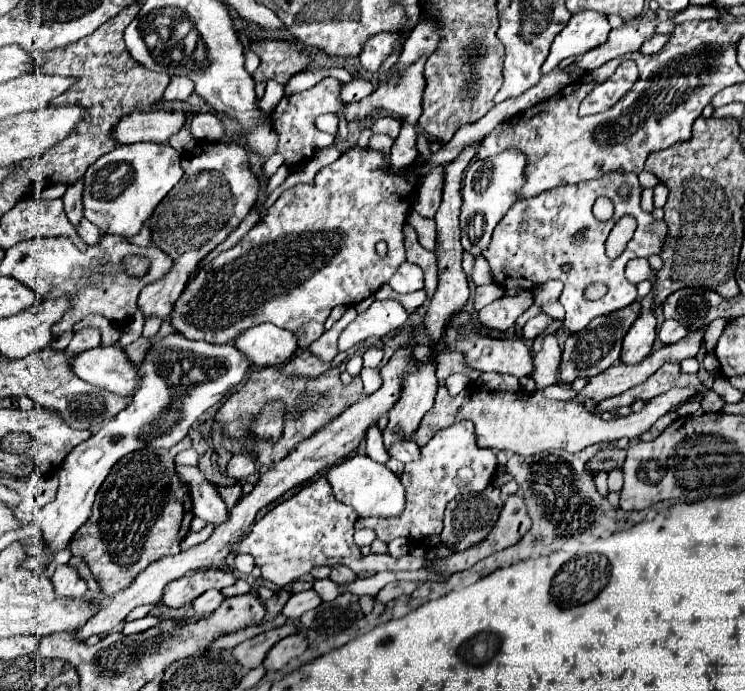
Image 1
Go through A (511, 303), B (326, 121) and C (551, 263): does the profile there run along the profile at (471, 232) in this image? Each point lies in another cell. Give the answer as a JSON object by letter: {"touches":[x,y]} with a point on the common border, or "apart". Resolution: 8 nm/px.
{"A":"apart","B":"apart","C":{"touches":[496,225]}}

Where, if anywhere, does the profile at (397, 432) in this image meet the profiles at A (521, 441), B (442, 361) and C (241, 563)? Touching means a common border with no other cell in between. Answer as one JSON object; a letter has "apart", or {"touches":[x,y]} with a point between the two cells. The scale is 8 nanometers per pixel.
{"A":{"touches":[425,413]},"B":{"touches":[435,370]},"C":"apart"}

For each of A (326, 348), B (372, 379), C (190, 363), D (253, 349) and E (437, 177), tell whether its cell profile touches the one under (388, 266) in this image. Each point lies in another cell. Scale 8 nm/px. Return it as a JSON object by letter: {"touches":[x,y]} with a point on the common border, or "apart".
{"A":{"touches":[315,339]},"B":"apart","C":{"touches":[202,340]},"D":{"touches":[261,323]},"E":{"touches":[415,194]}}

